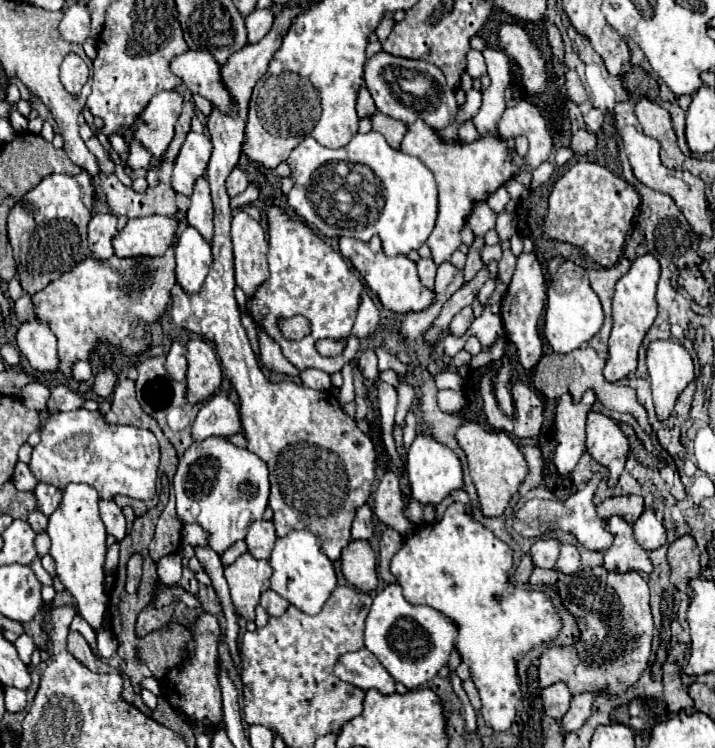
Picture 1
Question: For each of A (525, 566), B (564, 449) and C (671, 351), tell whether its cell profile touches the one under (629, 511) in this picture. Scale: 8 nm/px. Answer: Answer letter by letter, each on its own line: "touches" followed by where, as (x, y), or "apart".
A: apart
B: apart
C: apart

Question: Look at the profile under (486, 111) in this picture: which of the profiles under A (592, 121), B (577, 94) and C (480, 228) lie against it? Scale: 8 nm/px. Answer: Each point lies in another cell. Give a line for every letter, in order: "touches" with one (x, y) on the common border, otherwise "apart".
A: apart
B: apart
C: touches (472, 207)

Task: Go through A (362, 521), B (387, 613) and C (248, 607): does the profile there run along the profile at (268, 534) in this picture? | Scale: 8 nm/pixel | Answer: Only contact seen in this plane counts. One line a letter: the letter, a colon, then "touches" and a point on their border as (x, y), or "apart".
A: apart
B: apart
C: touches (256, 557)

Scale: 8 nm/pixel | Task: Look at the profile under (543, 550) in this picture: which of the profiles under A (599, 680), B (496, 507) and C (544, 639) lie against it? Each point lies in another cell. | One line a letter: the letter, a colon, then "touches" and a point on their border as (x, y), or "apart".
A: touches (544, 567)
B: apart
C: apart

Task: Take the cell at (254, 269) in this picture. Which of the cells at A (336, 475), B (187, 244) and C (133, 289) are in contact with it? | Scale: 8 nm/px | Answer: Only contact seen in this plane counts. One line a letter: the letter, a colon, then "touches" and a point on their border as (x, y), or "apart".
A: touches (232, 251)
B: apart
C: apart

